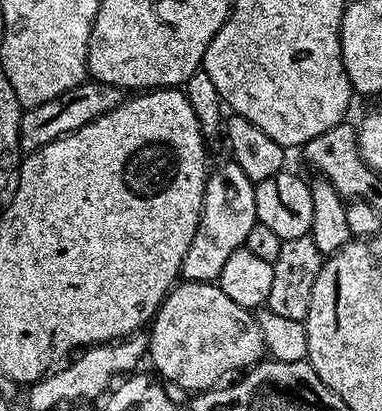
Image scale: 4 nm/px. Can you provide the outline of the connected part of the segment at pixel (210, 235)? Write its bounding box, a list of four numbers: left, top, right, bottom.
[180,162,257,284]

